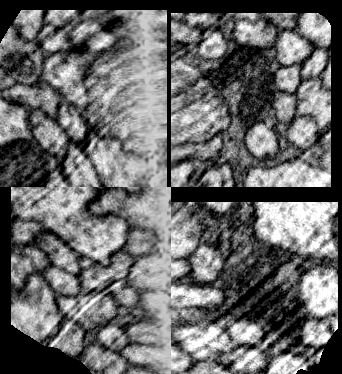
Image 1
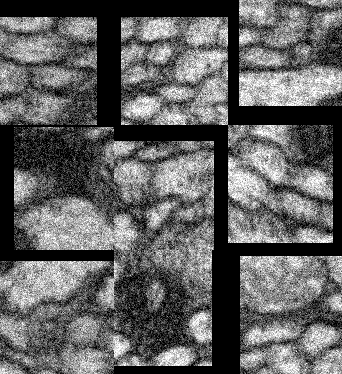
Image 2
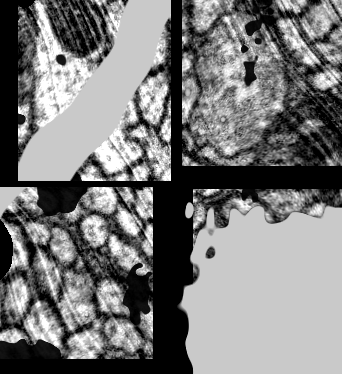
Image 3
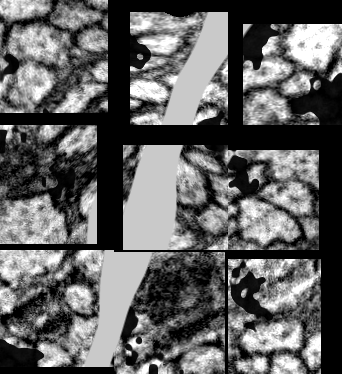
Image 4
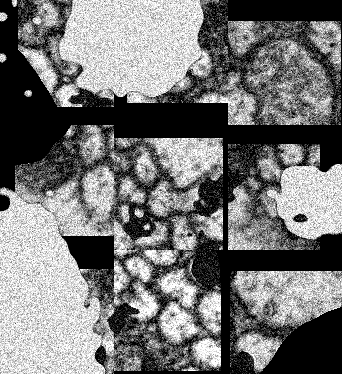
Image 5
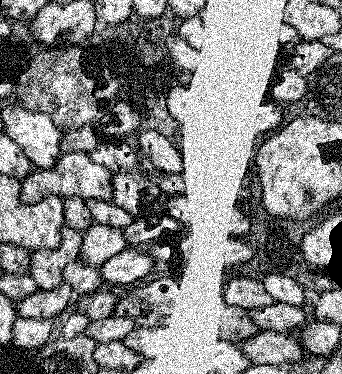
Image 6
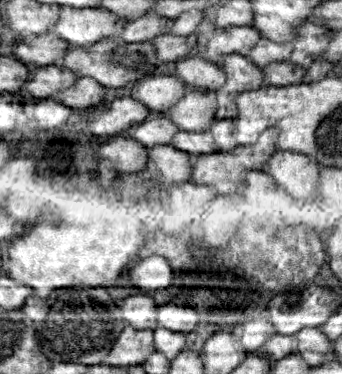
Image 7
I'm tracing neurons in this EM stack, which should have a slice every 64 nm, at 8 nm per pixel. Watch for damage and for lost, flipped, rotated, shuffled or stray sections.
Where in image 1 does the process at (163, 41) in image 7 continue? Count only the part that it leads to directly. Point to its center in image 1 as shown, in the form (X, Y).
(142, 332)

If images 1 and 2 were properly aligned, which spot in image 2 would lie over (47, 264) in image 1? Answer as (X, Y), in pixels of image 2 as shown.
(255, 41)

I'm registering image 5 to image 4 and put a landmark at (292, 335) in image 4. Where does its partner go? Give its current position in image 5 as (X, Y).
(327, 33)

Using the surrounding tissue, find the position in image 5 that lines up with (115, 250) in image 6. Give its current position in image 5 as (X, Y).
(218, 231)

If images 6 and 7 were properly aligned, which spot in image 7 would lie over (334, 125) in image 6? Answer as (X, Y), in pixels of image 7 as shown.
(65, 285)

